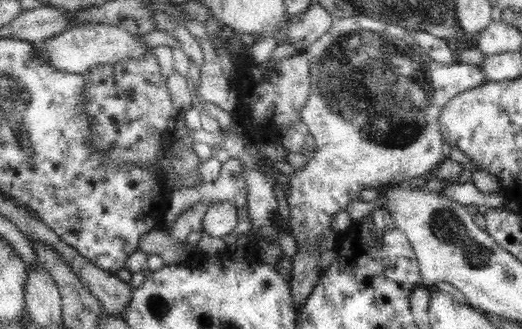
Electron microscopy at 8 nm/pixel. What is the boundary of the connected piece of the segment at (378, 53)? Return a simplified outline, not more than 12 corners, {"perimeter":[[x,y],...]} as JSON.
{"perimeter":[[334,17],[304,53],[289,176],[297,313],[365,188],[434,172],[440,112],[488,82],[414,31]]}

